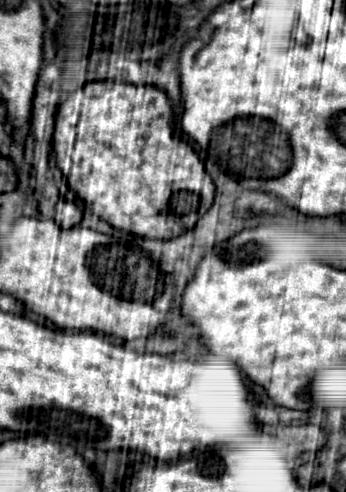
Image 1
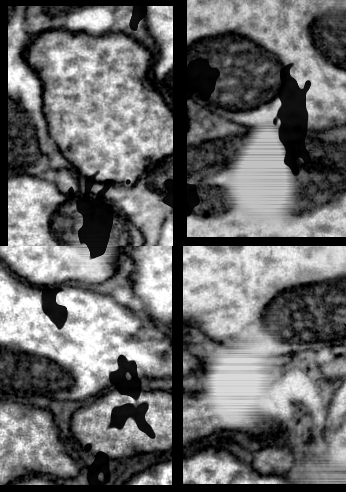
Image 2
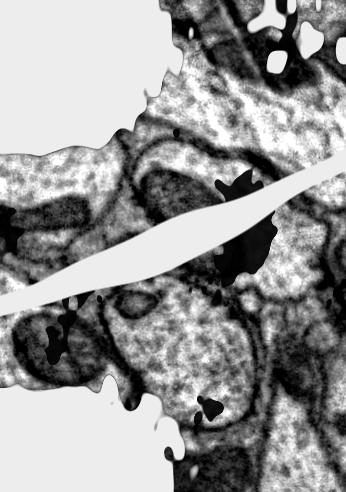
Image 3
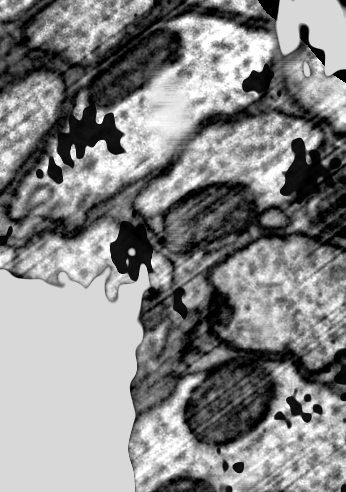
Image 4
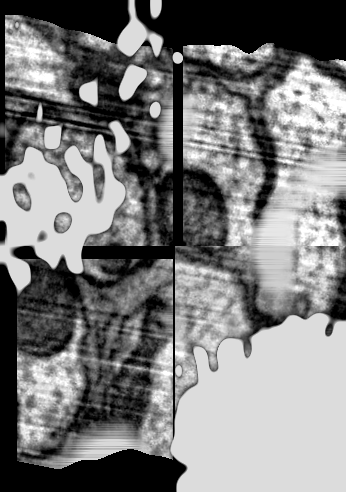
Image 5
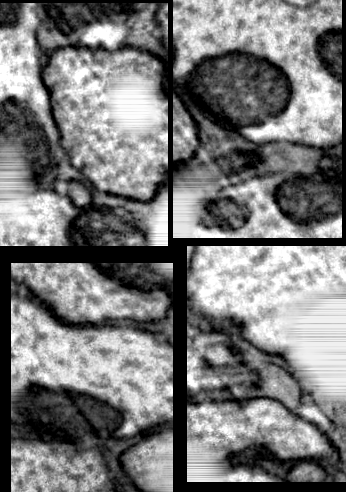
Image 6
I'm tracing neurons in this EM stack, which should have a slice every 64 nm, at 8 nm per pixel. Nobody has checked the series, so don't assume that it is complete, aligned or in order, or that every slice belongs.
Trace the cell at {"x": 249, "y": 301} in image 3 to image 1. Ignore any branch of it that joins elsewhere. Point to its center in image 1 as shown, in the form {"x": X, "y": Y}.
{"x": 67, "y": 215}

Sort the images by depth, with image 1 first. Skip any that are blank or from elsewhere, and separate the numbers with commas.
1, 3, 5, 4, 6, 2

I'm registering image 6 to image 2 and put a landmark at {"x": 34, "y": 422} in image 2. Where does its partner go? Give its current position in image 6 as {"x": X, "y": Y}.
{"x": 74, "y": 462}

